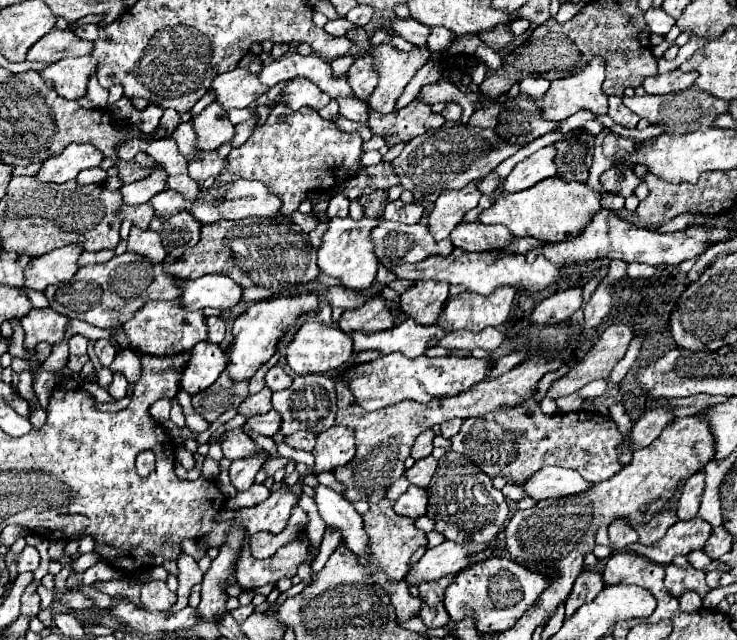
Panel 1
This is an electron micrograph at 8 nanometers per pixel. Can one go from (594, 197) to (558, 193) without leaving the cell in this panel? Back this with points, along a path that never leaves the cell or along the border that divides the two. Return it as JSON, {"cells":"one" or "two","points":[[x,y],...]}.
{"cells":"one","points":[[577,206]]}

